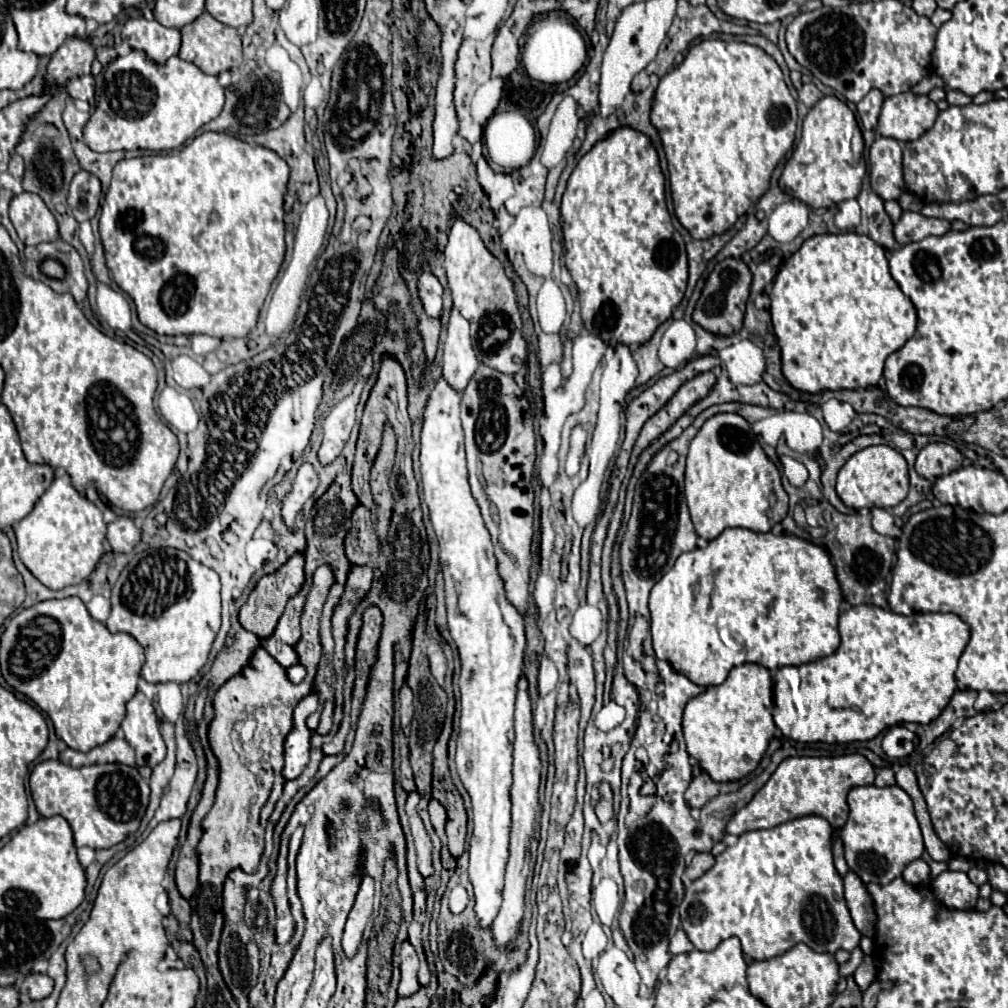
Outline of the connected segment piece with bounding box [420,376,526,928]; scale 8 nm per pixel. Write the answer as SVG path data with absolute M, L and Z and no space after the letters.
M442 376L438 378L434 390L430 392L430 398L426 400L424 406L424 426L422 426L422 450L420 450L420 474L422 474L422 486L424 486L424 500L430 508L430 520L434 526L434 532L438 536L440 542L440 568L444 572L444 584L446 584L446 610L448 610L448 628L450 634L458 646L458 654L460 654L460 662L462 662L462 670L460 670L460 694L462 694L462 716L460 716L460 734L458 734L458 748L456 748L456 770L458 776L464 784L464 788L468 790L470 798L472 798L472 812L474 812L474 834L470 840L470 882L474 886L474 898L476 898L476 914L480 918L480 926L482 928L490 928L492 920L498 914L500 902L502 902L502 886L504 886L504 868L508 862L508 834L510 834L510 786L512 786L512 744L514 744L514 698L518 692L518 678L522 678L522 656L524 656L524 620L522 614L518 614L518 610L514 610L514 606L510 606L510 600L506 598L506 590L502 586L502 576L498 574L498 562L494 558L494 544L490 538L490 532L486 530L486 524L482 522L482 514L478 510L478 502L474 502L474 496L470 494L470 484L466 478L466 452L464 452L464 432L460 426L460 400L462 394L458 394L458 390L454 390Z

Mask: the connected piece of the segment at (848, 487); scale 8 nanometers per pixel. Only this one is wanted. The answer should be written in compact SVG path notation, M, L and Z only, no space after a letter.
M868 446L854 454L838 472L836 492L840 500L854 510L892 508L908 494L908 466L902 454L890 446Z

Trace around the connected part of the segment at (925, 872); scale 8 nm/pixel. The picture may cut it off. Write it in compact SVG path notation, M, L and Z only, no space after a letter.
M918 858L918 860L910 862L910 864L904 868L902 878L904 878L908 884L916 884L916 886L920 886L920 884L930 884L930 882L932 882L930 866L928 866L922 858Z

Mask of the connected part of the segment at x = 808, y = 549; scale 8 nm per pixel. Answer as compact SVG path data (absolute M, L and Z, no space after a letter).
M726 528L718 538L710 540L706 548L696 548L692 552L684 552L674 568L662 576L662 580L656 582L656 586L650 592L650 614L652 614L652 640L654 640L654 652L656 658L668 660L674 668L688 676L694 684L698 686L716 686L722 684L728 678L728 672L734 666L740 666L744 662L754 662L760 664L768 670L776 670L782 666L798 666L804 662L812 662L824 656L830 656L838 646L840 646L840 634L838 634L838 614L840 614L840 602L843 601L842 592L840 592L840 583L834 572L834 566L826 554L824 548L810 544L806 540L800 540L796 536L774 536L774 534L758 534L750 532L746 528Z

